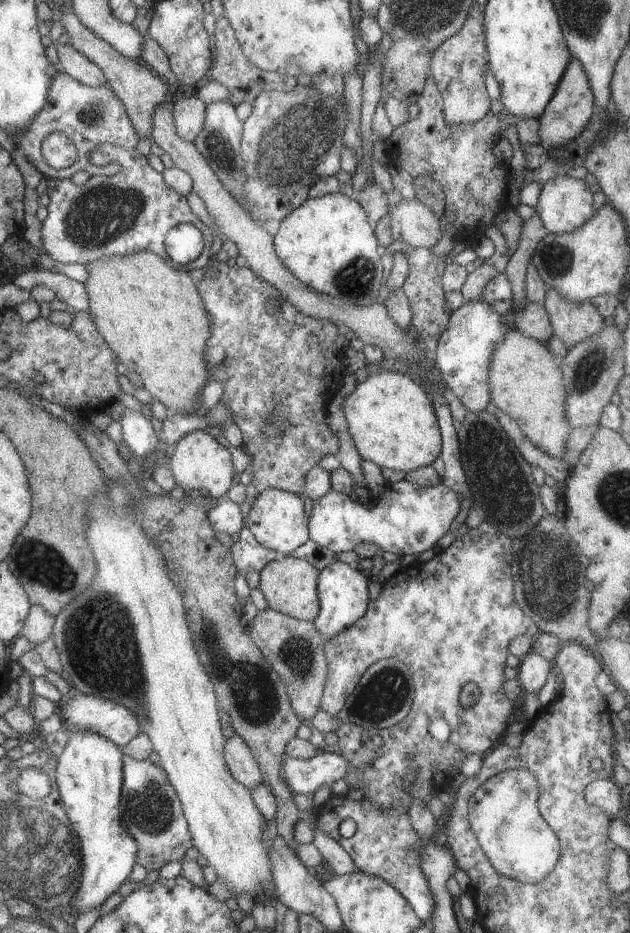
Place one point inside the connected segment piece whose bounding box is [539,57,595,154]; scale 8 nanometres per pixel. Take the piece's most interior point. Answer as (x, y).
(566, 116)

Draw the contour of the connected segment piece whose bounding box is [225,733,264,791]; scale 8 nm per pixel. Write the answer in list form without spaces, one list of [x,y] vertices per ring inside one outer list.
[[[237,733],[226,742],[225,760],[232,777],[249,791],[264,784],[262,772],[251,749]]]

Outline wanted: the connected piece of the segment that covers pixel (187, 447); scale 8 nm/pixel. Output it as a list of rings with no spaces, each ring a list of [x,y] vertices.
[[[194,430],[187,433],[176,443],[176,450],[170,462],[171,472],[175,482],[182,487],[190,498],[196,496],[221,500],[226,497],[228,490],[237,482],[237,476],[230,452],[227,448],[203,430]]]

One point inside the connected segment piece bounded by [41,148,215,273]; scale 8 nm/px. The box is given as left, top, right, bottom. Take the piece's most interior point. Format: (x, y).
(132, 211)

